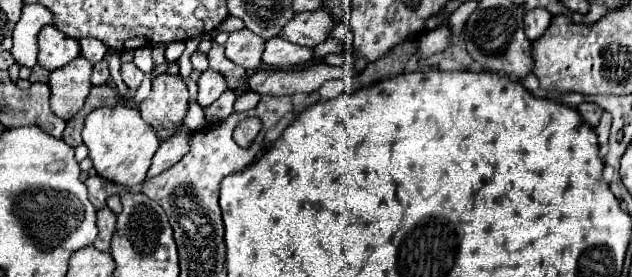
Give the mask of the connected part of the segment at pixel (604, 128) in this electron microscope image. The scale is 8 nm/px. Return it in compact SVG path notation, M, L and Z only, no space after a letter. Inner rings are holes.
M604 113L604 115L602 115L602 119L600 119L600 125L596 127L596 135L598 135L598 145L600 145L600 147L608 143L608 133L610 133L610 123L612 123L612 119L608 117L608 113Z

